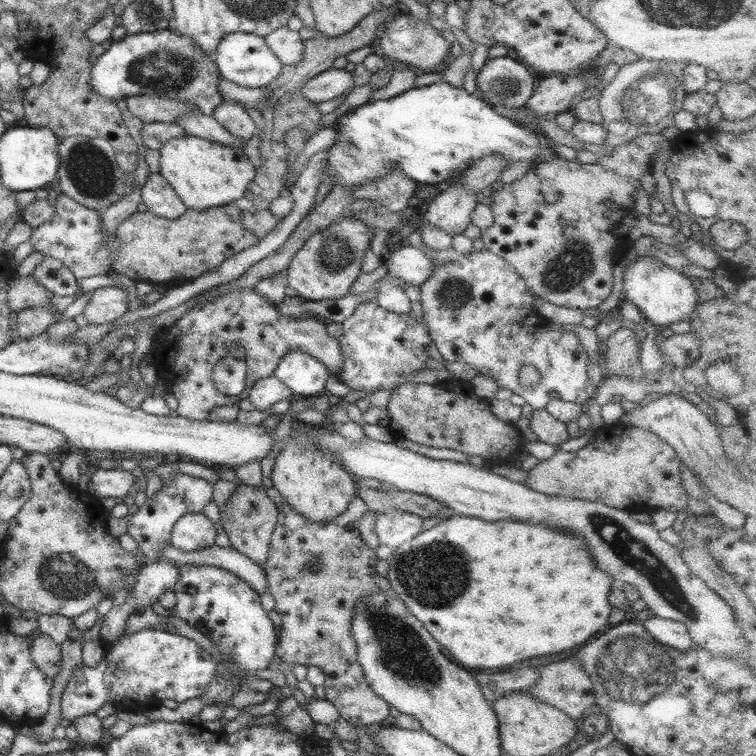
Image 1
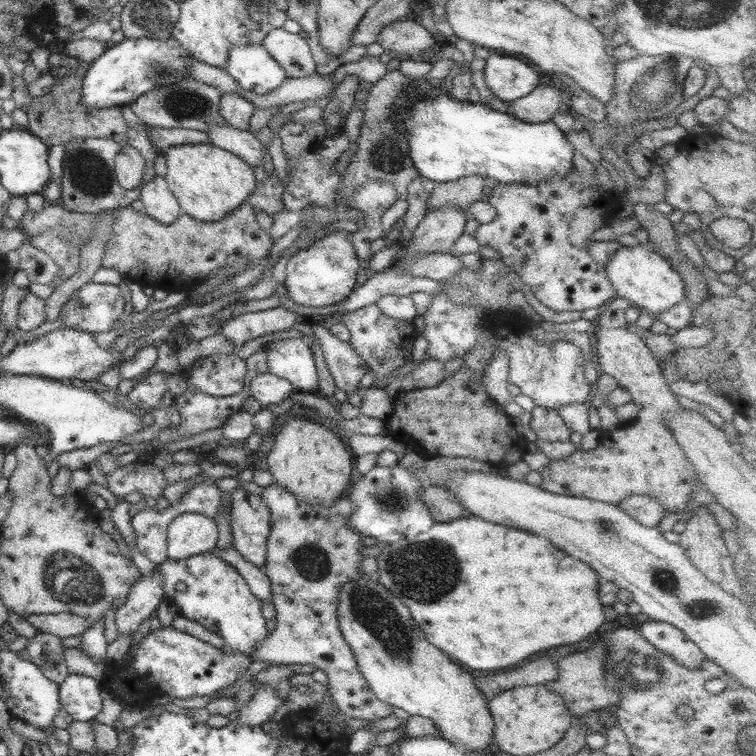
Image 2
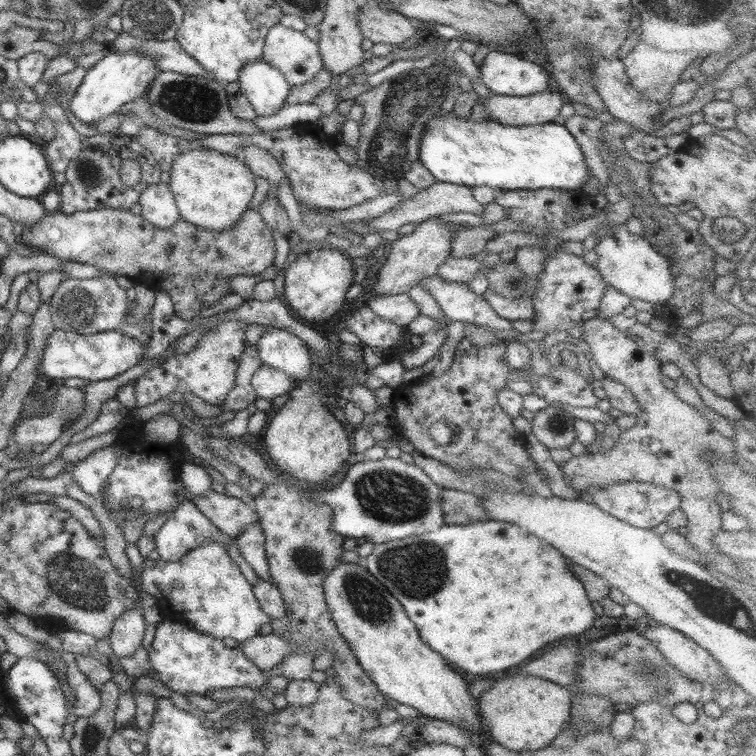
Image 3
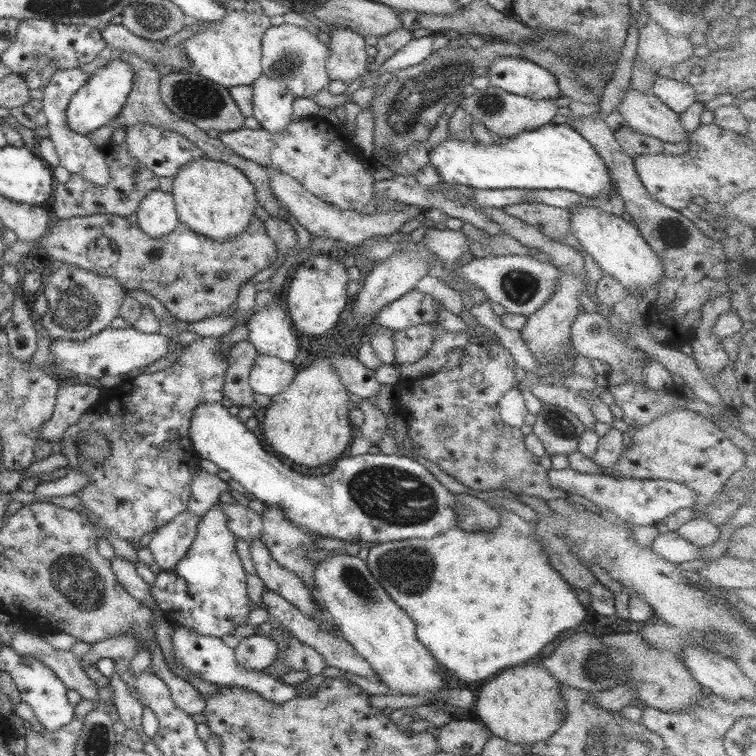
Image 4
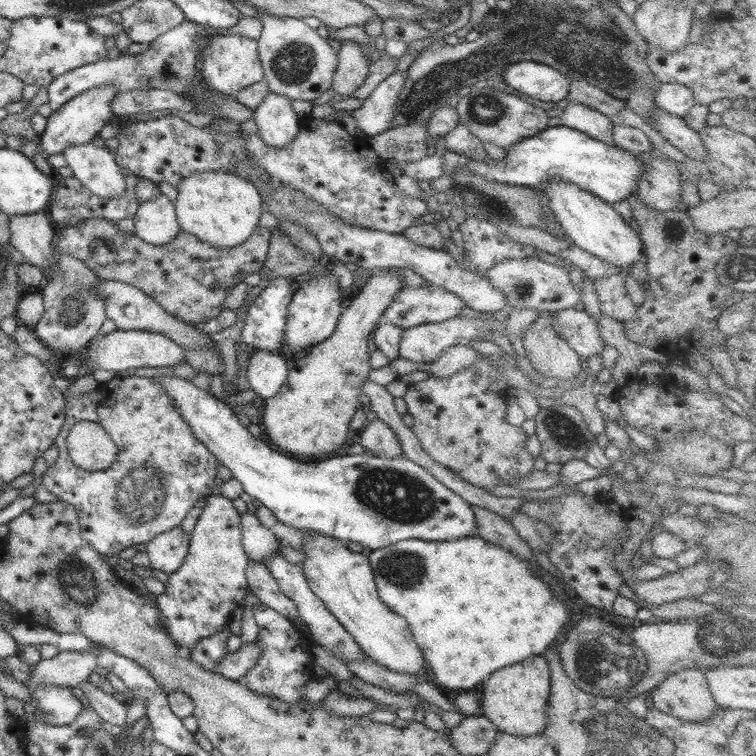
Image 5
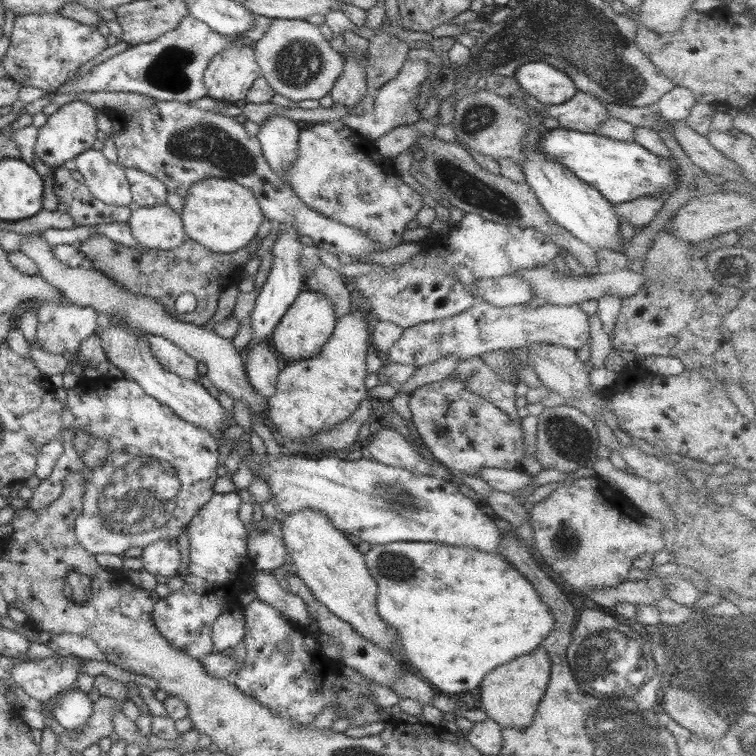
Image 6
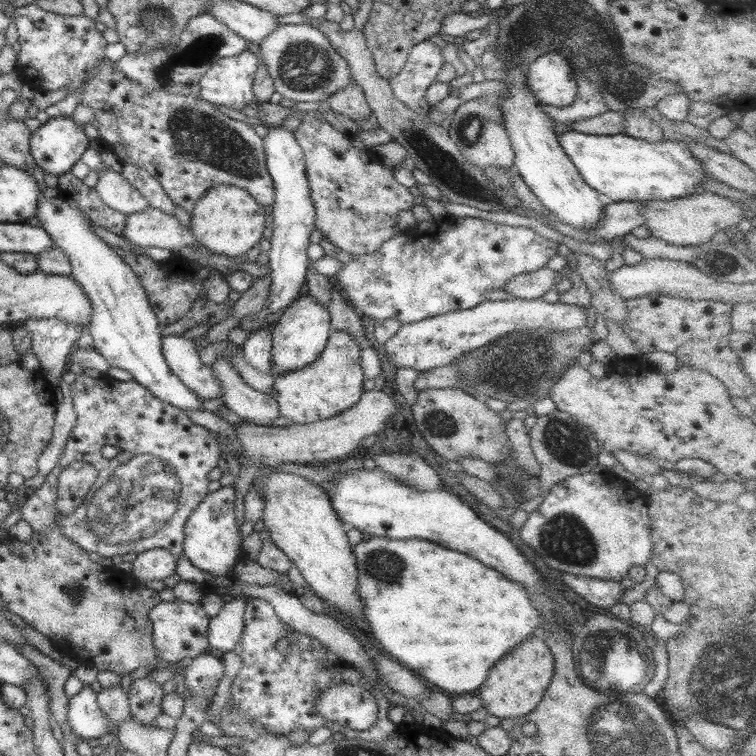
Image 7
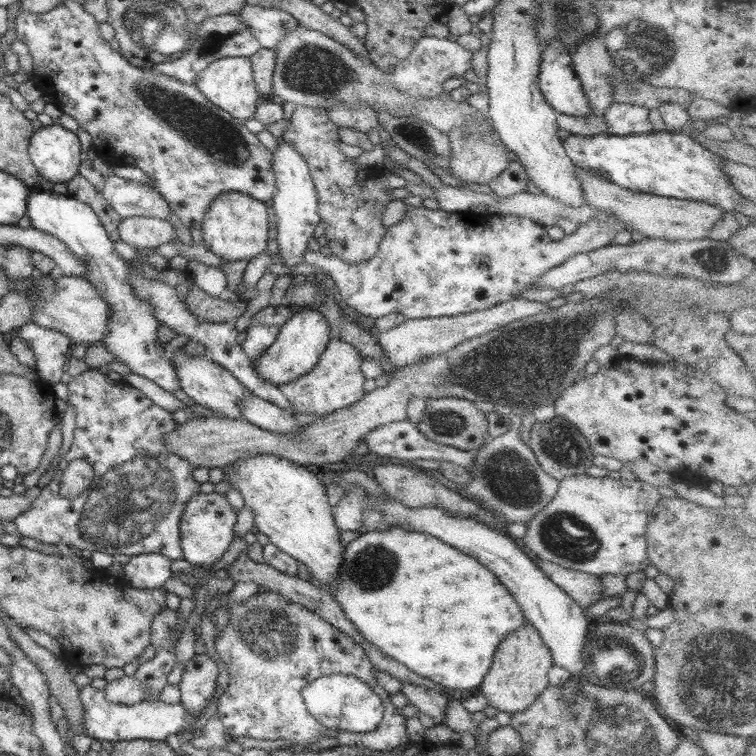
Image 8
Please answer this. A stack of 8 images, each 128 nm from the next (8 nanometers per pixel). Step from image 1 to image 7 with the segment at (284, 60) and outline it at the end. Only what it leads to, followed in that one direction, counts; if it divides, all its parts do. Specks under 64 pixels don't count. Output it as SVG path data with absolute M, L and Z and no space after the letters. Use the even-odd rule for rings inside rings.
M282 24L260 42L259 49L275 91L284 98L295 102L326 102L330 96L351 84L348 62L314 26Z

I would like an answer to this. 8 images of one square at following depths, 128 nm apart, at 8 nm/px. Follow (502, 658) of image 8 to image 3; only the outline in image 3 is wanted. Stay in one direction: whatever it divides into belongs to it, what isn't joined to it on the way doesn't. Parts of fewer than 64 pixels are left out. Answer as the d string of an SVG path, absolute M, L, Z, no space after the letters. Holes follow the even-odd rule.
M508 674L484 692L478 699L477 705L485 727L485 737L491 737L498 744L516 751L533 751L546 748L562 733L564 726L571 724L572 692L567 687L550 682L539 676L528 674Z

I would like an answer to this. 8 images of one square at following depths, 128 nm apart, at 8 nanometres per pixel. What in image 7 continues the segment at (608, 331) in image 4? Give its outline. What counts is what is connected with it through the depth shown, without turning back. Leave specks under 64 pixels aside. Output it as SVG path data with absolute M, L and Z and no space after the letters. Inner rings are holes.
M512 297L508 300L486 300L468 310L450 311L443 315L428 317L413 323L404 323L398 333L386 341L385 347L386 352L390 354L390 362L392 361L396 367L414 368L419 372L427 372L431 368L436 368L436 366L452 364L472 349L484 347L490 341L496 341L496 339L508 335L508 333L514 334L514 331L520 331L520 333L528 331L530 334L534 329L546 329L546 331L554 332L570 331L582 327L586 322L586 312L579 305L565 304L559 301L550 303L542 298L524 300Z

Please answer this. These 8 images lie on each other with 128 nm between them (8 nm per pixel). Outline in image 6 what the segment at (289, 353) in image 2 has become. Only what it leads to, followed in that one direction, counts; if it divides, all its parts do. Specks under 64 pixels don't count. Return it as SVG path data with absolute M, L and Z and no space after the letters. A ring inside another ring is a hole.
M283 224L281 227L282 231L280 231L280 235L278 235L278 239L276 239L276 243L272 247L274 263L272 263L270 276L261 288L252 314L250 314L251 327L253 328L252 342L270 341L272 333L274 333L274 329L280 323L282 317L288 312L290 306L294 304L296 297L305 289L304 272L300 260L300 248L302 248L303 244L298 239L300 234L298 234L296 225Z

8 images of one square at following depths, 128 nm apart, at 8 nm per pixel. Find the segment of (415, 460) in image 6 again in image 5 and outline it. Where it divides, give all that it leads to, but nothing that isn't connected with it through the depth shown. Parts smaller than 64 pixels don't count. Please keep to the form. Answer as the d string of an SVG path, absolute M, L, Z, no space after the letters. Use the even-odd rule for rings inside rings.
M376 418L360 431L361 446L376 457L398 459L404 457L395 433L382 420Z

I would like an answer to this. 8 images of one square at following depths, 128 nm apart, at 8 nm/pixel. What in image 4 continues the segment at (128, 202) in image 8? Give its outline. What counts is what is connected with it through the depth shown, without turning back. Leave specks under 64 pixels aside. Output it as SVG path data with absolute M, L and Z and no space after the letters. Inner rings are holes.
M79 67L57 71L52 76L49 86L44 88L42 109L47 120L46 126L49 130L49 138L54 143L59 157L59 165L64 166L71 174L78 174L78 176L86 178L94 186L106 186L106 182L110 180L110 169L108 169L105 152L95 144L92 144L87 135L74 133L74 130L68 126L68 120L66 120L69 100L74 96L75 92L78 92L82 88L83 84L89 80L92 74L94 72L87 74Z

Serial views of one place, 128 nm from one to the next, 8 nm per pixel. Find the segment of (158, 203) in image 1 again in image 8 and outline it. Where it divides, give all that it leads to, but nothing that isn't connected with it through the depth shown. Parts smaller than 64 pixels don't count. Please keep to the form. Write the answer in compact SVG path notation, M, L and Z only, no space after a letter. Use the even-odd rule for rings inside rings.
M132 216L124 219L118 227L122 242L132 247L155 249L172 242L175 229L166 220Z

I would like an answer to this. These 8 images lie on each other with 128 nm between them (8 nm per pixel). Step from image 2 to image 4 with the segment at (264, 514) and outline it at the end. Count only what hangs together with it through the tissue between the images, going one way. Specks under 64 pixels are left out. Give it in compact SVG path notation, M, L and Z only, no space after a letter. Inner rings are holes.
M252 540L250 551L256 574L265 586L296 606L303 615L314 619L314 612L316 612L314 604L317 600L313 592L306 587L306 583L298 575L281 568L262 541Z

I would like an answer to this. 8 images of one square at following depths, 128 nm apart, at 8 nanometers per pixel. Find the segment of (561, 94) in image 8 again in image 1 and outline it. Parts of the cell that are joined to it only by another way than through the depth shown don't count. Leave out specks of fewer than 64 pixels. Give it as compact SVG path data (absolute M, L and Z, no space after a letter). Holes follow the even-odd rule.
M512 54L488 58L477 74L477 93L491 106L525 106L535 90L535 73Z

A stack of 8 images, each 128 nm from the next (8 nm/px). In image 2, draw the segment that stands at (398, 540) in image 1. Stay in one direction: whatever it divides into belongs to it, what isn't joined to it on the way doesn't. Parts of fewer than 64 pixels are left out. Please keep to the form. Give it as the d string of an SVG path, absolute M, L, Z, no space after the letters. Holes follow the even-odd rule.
M376 465L358 482L351 483L342 497L356 506L348 515L346 526L362 537L372 536L377 542L387 542L388 545L395 544L402 537L410 539L417 534L428 532L435 522L428 507L422 503L419 494L422 488L424 488L423 483L417 480L417 477L413 476L408 469L384 468Z

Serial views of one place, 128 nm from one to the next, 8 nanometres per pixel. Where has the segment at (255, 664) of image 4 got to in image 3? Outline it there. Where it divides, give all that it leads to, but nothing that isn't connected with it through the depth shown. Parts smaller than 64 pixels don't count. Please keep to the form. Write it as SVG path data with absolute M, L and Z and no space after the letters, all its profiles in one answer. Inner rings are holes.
M284 482L264 488L262 494L254 497L254 501L256 502L259 522L262 530L264 530L265 554L269 563L270 577L272 577L272 583L278 588L284 603L286 603L290 638L284 640L284 638L276 636L274 633L265 636L260 634L240 643L238 647L244 652L244 656L247 656L248 660L251 660L263 672L272 670L274 666L282 662L282 659L290 654L294 647L296 649L300 648L302 651L306 649L306 651L314 655L314 658L318 656L318 649L326 649L326 651L332 652L335 656L334 664L332 664L331 668L334 670L334 676L338 679L338 683L340 683L344 697L347 700L361 707L368 707L374 712L380 712L384 707L388 708L386 697L378 691L374 681L368 677L368 673L364 672L364 669L360 666L346 639L338 632L326 602L324 579L330 575L330 571L342 564L339 557L344 551L342 544L346 539L345 536L332 530L333 514L330 506L312 501L305 493L296 491L291 484L286 485Z

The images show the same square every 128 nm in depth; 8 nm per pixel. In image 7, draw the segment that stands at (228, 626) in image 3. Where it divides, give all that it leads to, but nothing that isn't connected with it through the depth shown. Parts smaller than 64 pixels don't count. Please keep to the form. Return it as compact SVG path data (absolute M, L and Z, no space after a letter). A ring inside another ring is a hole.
M222 487L216 492L209 492L184 527L183 556L193 566L212 575L232 578L232 569L242 559L242 532L238 527L234 512L235 491L232 487ZM177 599L174 602L162 601L154 606L150 611L149 620L158 660L162 660L162 664L173 664L183 658L191 660L200 654L210 652L212 646L208 642L207 631L210 619L200 602L190 603Z

